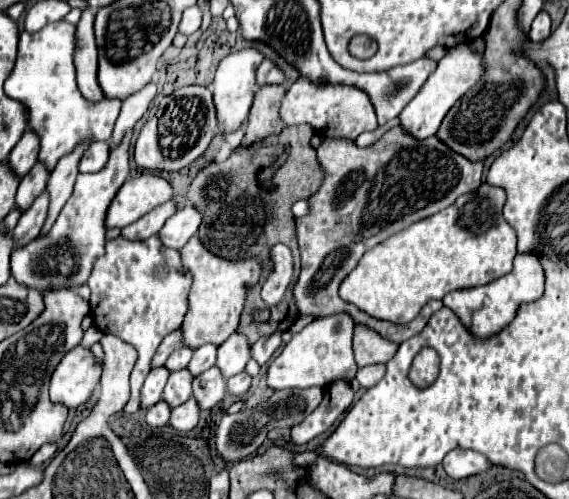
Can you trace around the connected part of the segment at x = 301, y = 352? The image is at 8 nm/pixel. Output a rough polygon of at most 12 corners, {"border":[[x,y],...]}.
{"border":[[349,313],[311,321],[269,365],[271,389],[355,379]]}

